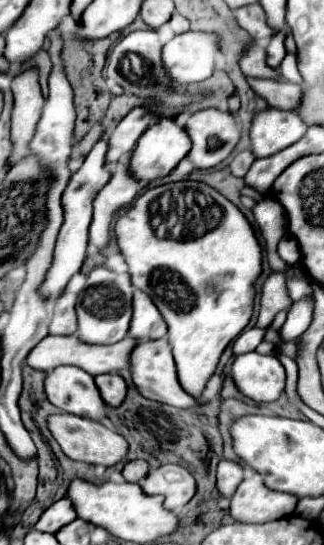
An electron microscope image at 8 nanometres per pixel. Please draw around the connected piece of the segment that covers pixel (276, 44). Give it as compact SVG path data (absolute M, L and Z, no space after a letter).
M284 30L284 32L274 34L274 36L272 36L272 40L270 40L270 44L268 44L268 48L266 48L266 50L268 50L268 66L270 66L270 68L274 68L274 70L278 70L278 66L280 66L282 58L286 56L284 36L286 36L286 30Z

